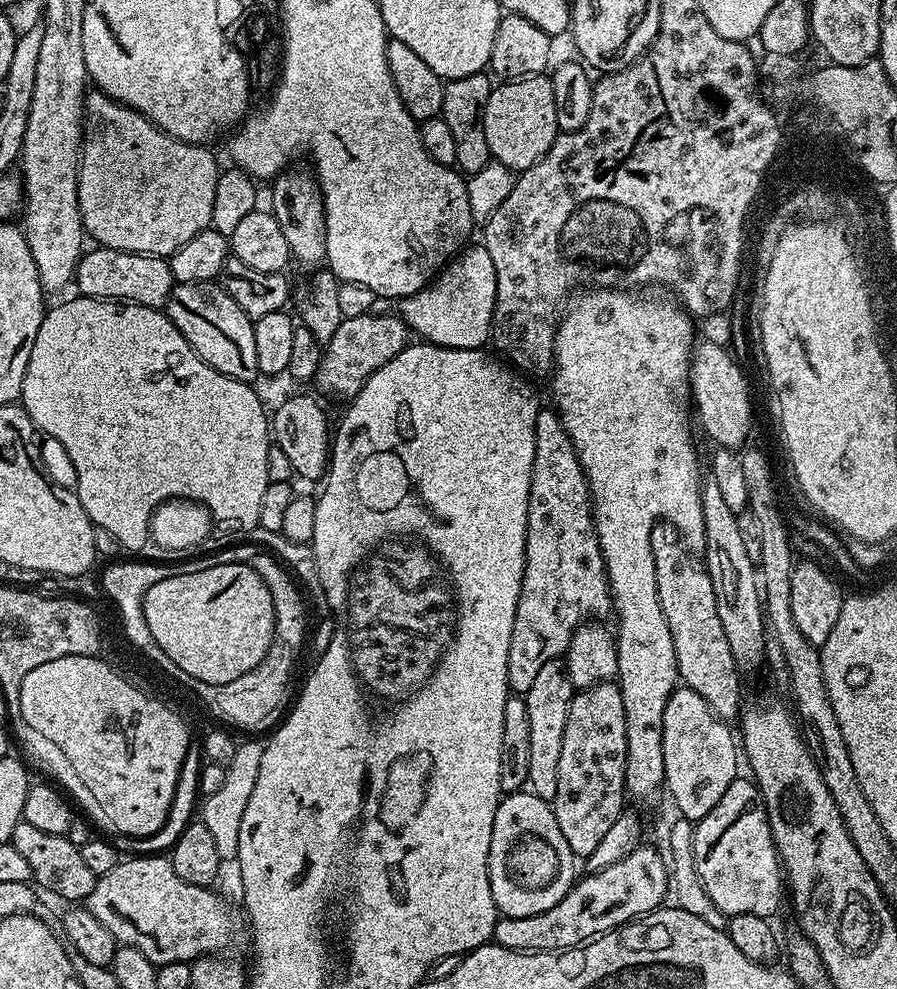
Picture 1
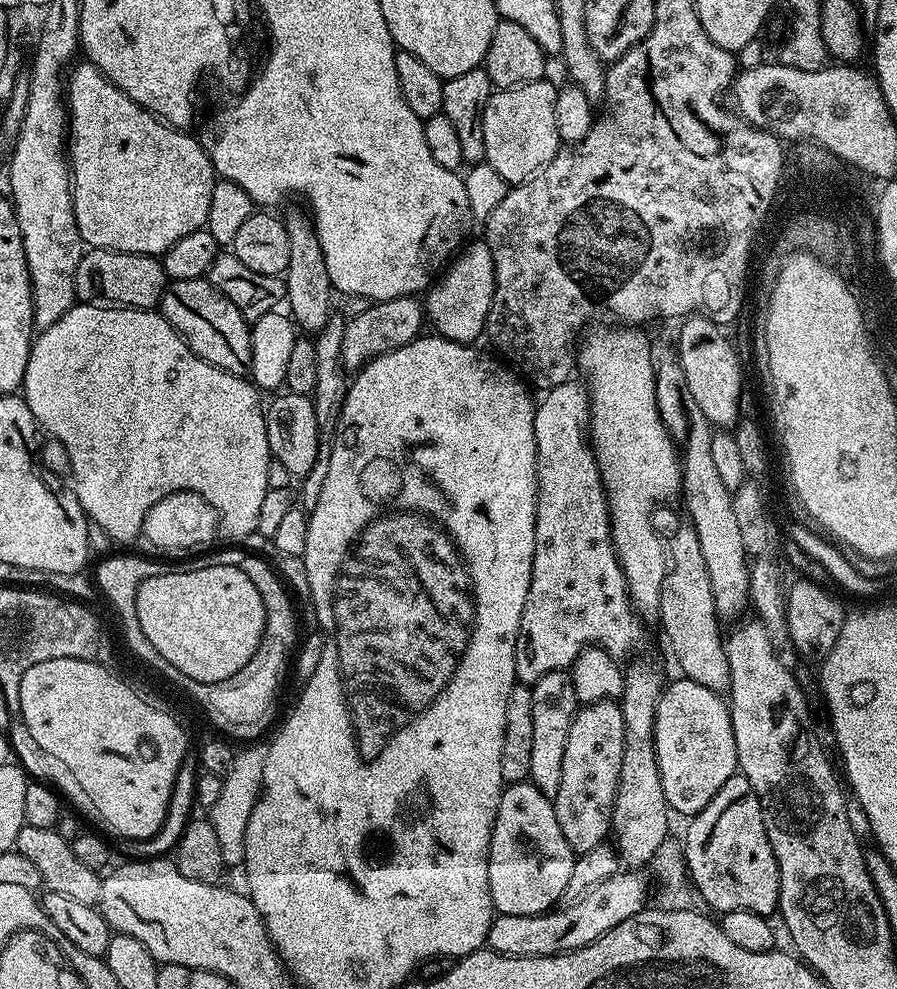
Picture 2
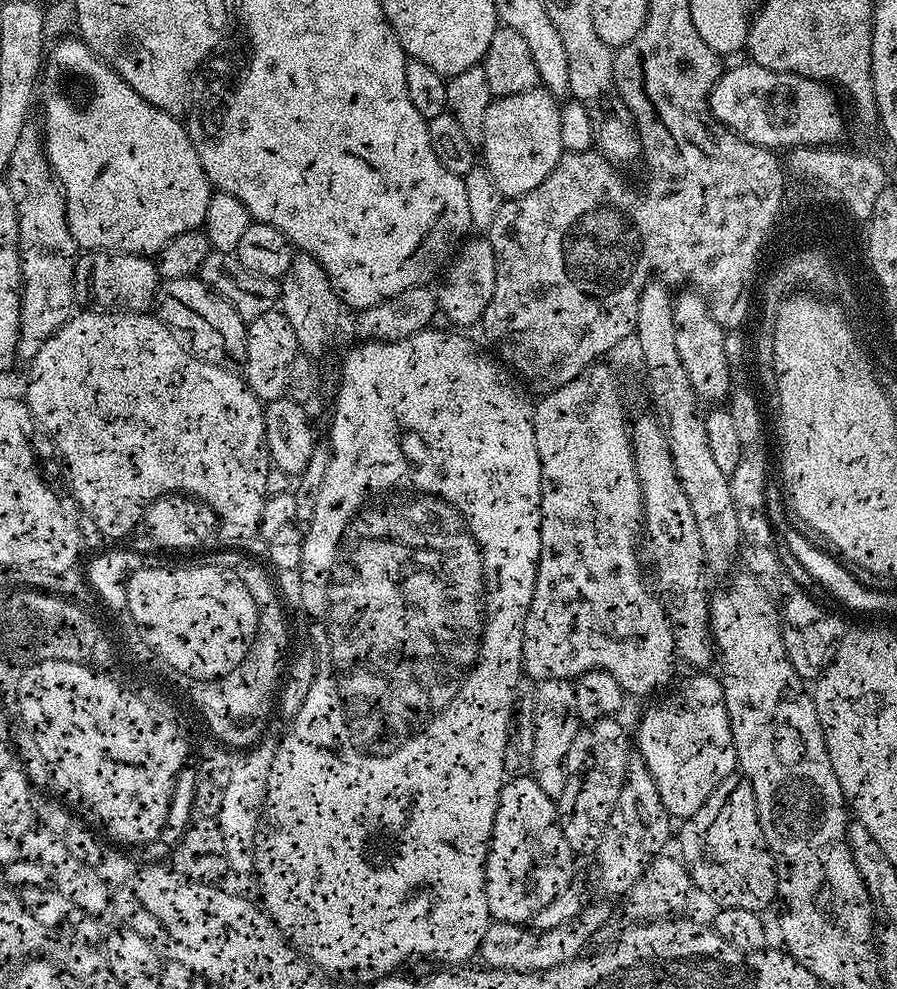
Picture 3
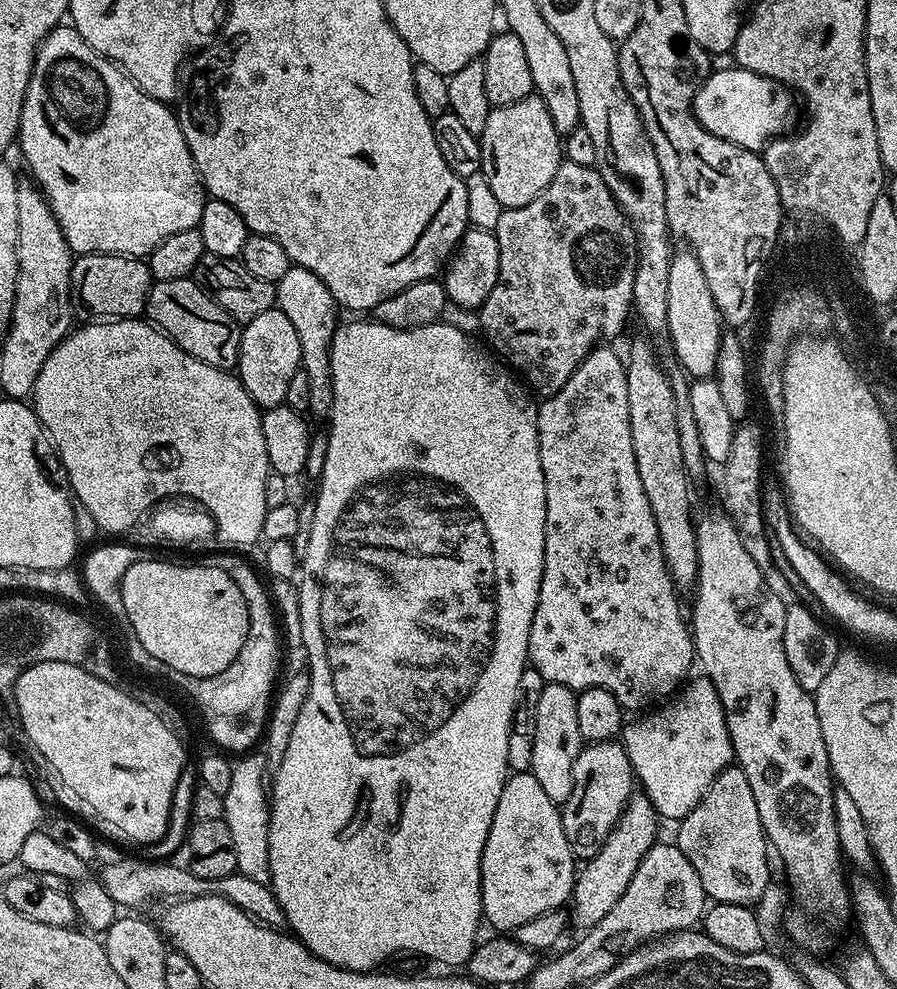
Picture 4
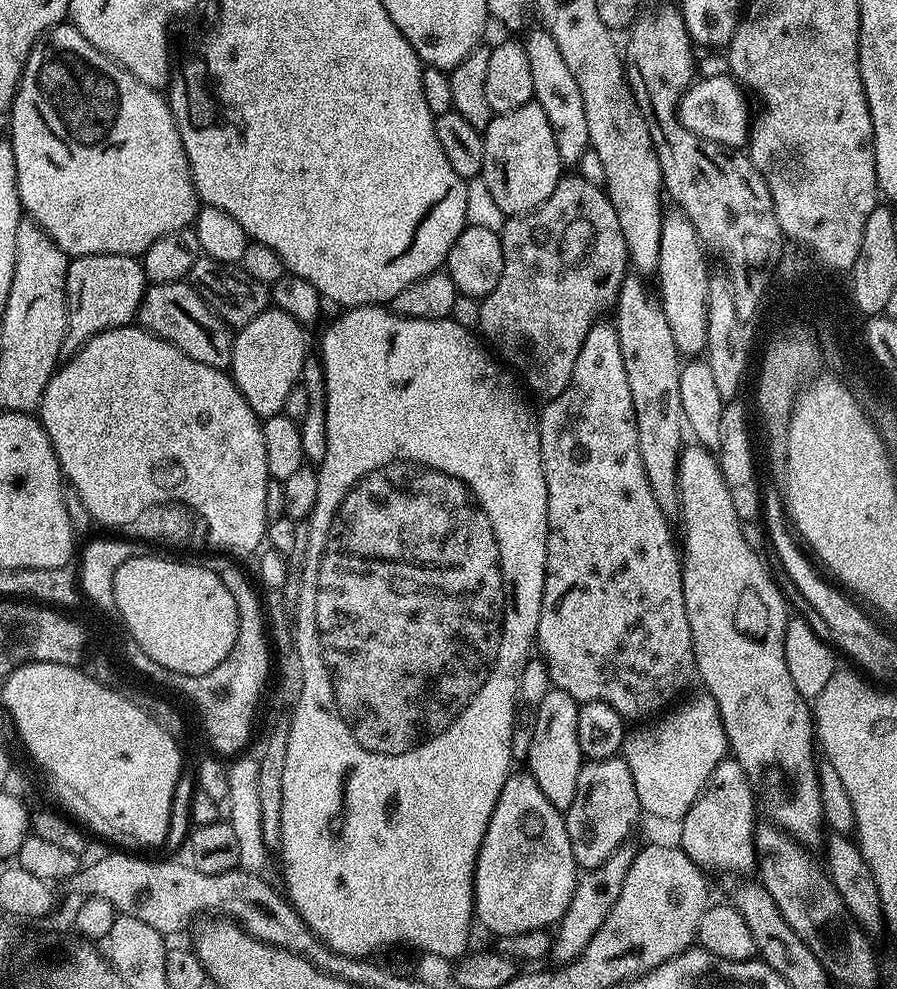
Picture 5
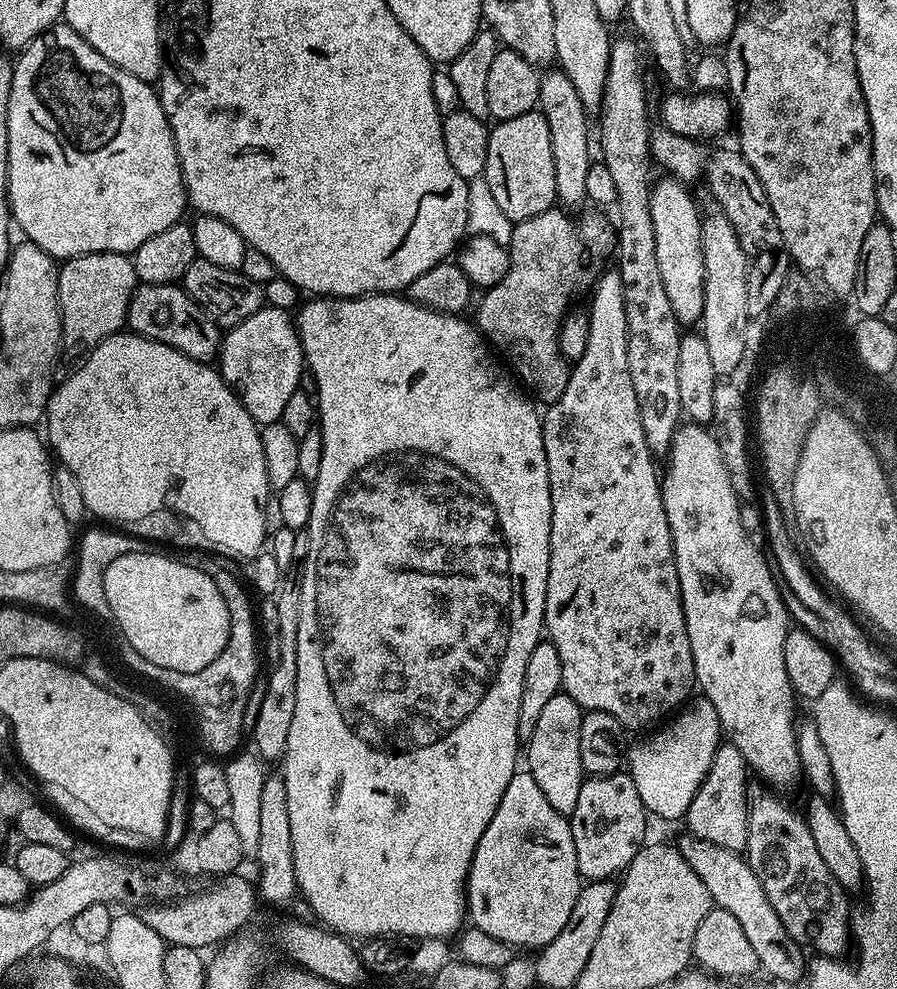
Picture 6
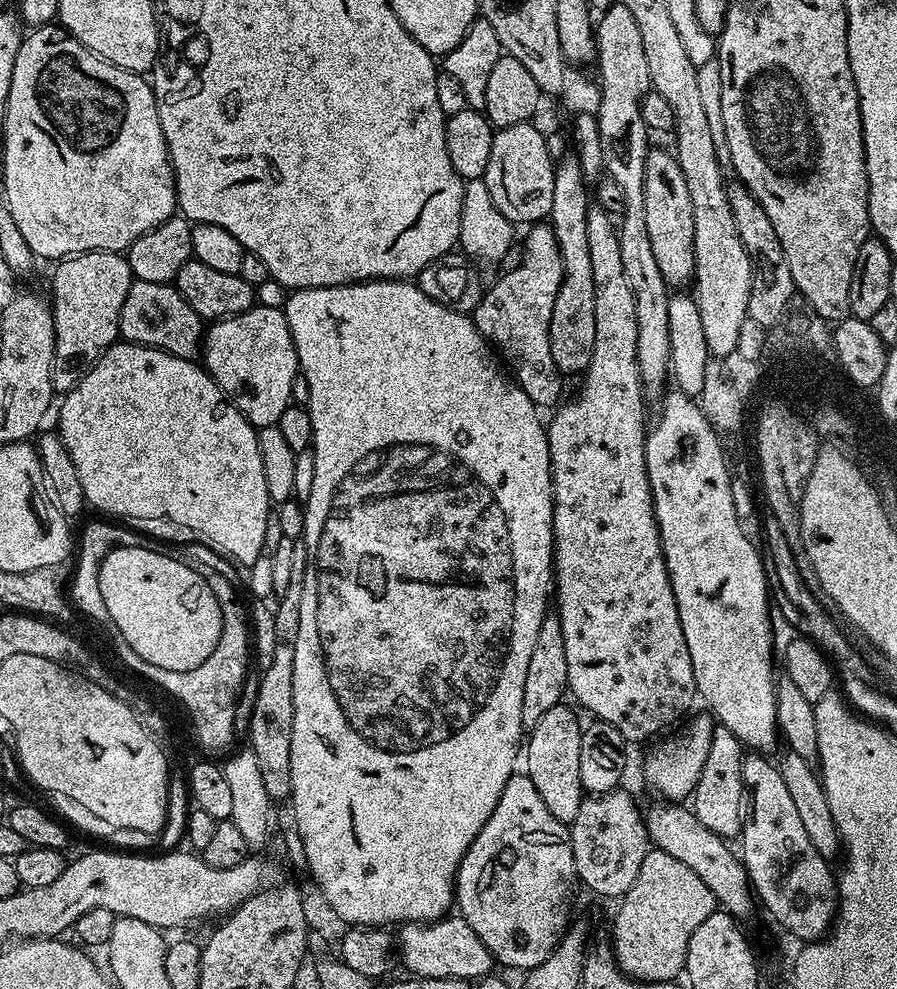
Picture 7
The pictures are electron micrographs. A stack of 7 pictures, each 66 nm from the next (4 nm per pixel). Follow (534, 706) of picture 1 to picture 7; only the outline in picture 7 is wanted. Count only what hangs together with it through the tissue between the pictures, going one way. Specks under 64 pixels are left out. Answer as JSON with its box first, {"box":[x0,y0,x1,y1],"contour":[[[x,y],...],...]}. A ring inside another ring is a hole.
{"box":[526,702,586,825],"contour":[[[561,702],[555,704],[550,710],[546,710],[546,714],[538,718],[538,726],[534,726],[527,733],[528,768],[526,768],[526,775],[530,778],[530,782],[534,782],[538,795],[542,797],[543,804],[550,809],[550,814],[554,814],[554,818],[558,818],[562,823],[571,825],[573,818],[578,814],[578,806],[586,798],[586,793],[578,770],[578,758],[582,754],[582,720],[579,720],[566,705],[567,703]]]}

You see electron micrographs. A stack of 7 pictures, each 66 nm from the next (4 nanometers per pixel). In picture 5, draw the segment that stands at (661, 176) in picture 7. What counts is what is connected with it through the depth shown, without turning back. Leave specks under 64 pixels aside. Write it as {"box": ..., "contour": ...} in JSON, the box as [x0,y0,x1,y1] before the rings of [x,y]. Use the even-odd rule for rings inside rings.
{"box":[654,210,708,358],"contour":[[[668,210],[662,222],[662,238],[658,266],[654,273],[660,279],[658,295],[660,305],[670,322],[670,331],[674,333],[674,346],[685,357],[696,358],[708,347],[708,260],[704,243],[700,241],[698,230],[690,218],[679,210]]]}

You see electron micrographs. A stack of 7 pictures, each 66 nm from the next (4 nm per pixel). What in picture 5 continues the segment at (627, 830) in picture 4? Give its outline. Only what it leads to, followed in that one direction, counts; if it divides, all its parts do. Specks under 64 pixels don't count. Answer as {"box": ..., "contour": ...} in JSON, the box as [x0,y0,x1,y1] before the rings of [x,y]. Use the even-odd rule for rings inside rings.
{"box":[551,843,637,966],"contour":[[[631,843],[621,844],[602,866],[587,869],[577,879],[574,886],[574,898],[570,898],[570,906],[566,914],[562,914],[560,923],[554,932],[551,959],[557,960],[557,965],[563,966],[572,960],[577,960],[584,953],[586,946],[590,946],[590,938],[598,934],[598,926],[606,922],[606,914],[614,910],[614,902],[618,902],[618,894],[622,891],[622,882],[626,882],[626,870],[630,870],[630,862],[634,862],[637,849],[631,848]]]}

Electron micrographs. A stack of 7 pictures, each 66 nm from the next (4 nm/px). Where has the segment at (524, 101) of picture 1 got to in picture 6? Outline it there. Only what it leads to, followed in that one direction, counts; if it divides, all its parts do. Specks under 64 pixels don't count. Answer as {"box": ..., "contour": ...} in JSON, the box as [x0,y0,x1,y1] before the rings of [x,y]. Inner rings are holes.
{"box":[483,110,557,222],"contour":[[[539,110],[491,125],[483,177],[494,193],[498,207],[513,222],[534,218],[534,214],[542,214],[557,203],[550,126],[546,126],[546,118]]]}

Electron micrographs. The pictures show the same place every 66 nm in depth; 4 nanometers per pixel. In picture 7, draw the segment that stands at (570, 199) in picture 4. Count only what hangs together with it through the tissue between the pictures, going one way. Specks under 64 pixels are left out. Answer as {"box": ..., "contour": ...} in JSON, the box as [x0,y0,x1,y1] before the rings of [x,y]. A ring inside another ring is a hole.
{"box":[474,222,565,410],"contour":[[[537,222],[525,232],[528,233],[524,236],[520,265],[510,269],[493,288],[491,285],[485,291],[475,310],[474,323],[489,345],[502,357],[530,402],[534,402],[537,409],[545,410],[561,403],[560,391],[565,384],[550,355],[550,314],[554,314],[554,298],[562,286],[564,267],[552,227]]]}

